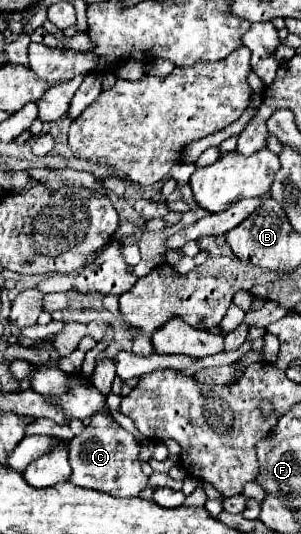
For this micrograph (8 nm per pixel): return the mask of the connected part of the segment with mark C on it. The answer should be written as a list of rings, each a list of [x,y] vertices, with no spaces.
[[[103,409],[91,417],[91,423],[69,445],[69,463],[73,469],[69,481],[77,487],[89,487],[113,497],[137,497],[147,487],[147,477],[141,471],[141,463],[137,463],[137,455],[137,439],[117,425],[111,413]]]

